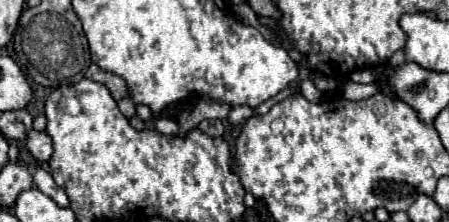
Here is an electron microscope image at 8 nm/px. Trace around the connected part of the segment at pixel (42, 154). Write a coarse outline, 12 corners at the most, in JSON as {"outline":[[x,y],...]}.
{"outline":[[30,129],[24,147],[38,161],[52,155],[52,139]]}

